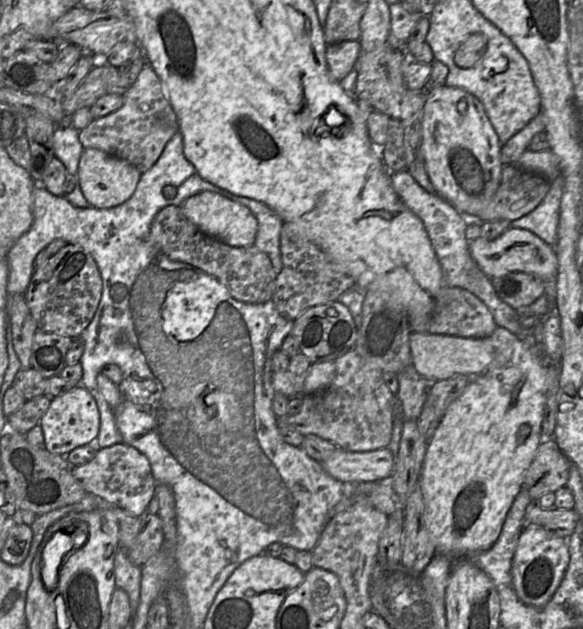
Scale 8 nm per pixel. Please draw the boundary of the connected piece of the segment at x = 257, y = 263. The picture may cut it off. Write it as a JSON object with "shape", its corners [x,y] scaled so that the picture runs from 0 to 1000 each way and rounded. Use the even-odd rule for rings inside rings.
{"shape":[[[307,329],[276,332],[257,359],[256,378],[292,413],[321,418],[370,440],[389,456],[396,471],[420,482],[455,482],[467,477],[475,434],[453,401],[436,390],[398,393],[346,369],[324,351]]]}

